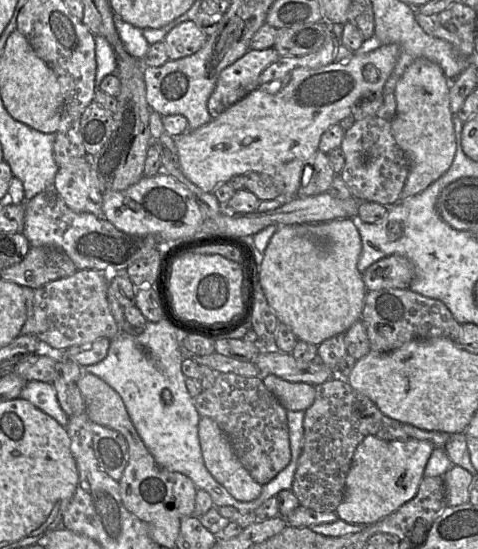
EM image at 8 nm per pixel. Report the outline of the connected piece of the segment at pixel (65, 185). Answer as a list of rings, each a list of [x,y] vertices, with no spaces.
[[[89,156],[71,159],[68,164],[59,167],[53,190],[71,210],[103,218],[102,190]]]

